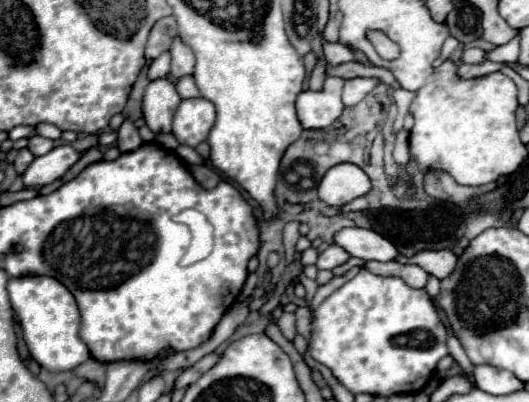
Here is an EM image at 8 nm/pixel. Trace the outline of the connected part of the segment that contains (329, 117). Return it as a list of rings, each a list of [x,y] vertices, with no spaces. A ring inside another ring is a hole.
[[[328,76],[322,90],[304,90],[298,94],[296,110],[302,128],[328,128],[342,114],[342,86],[344,78]]]

